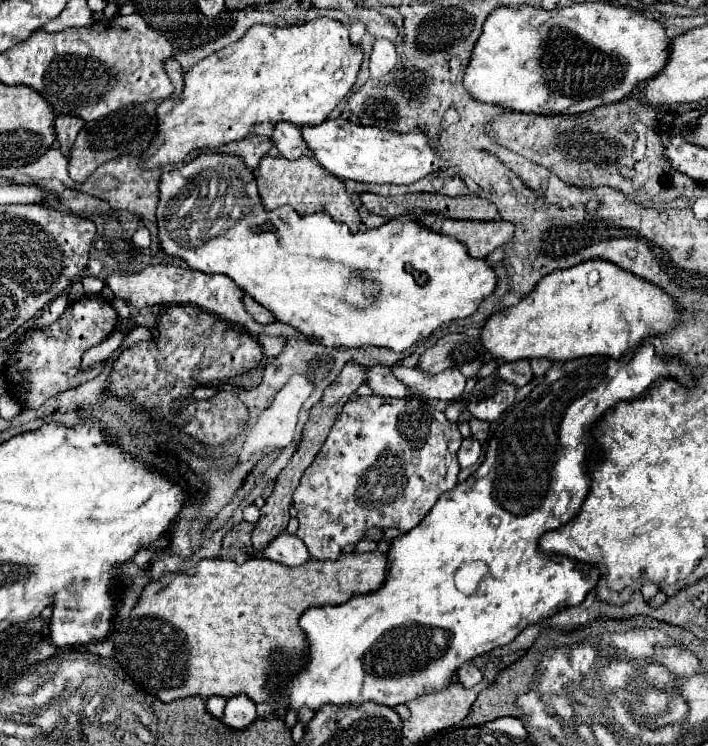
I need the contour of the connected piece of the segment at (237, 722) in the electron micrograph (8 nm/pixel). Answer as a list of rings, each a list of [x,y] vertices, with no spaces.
[[[235,695],[233,699],[227,699],[225,715],[221,719],[227,727],[231,727],[231,729],[245,729],[255,719],[257,719],[255,703],[249,701],[247,695]]]

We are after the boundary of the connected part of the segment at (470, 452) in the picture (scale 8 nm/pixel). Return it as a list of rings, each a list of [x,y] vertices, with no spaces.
[[[473,437],[463,439],[463,445],[461,445],[461,449],[459,449],[459,465],[461,465],[463,469],[467,469],[467,467],[475,465],[480,456],[481,445],[479,445],[479,441],[473,439]]]

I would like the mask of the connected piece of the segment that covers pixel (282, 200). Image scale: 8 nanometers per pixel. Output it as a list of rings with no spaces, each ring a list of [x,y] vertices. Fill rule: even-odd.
[[[265,155],[261,159],[261,163],[259,163],[259,167],[255,169],[255,181],[257,181],[259,195],[261,195],[261,203],[263,203],[263,207],[267,211],[273,211],[273,209],[279,209],[283,205],[289,205],[299,215],[321,213],[321,211],[329,213],[335,221],[347,223],[347,227],[351,229],[351,233],[357,233],[359,227],[361,227],[359,207],[347,195],[343,181],[339,181],[337,177],[333,177],[331,173],[327,173],[311,157],[289,161],[285,157],[269,157],[269,155]]]

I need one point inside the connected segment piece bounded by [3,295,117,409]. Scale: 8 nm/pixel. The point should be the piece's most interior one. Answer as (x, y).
(46, 363)

